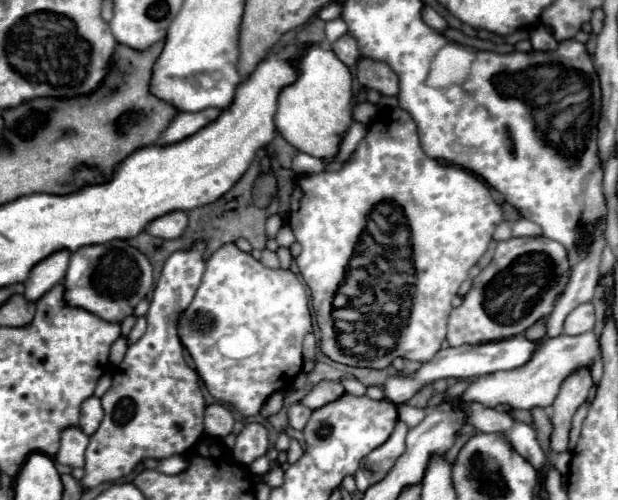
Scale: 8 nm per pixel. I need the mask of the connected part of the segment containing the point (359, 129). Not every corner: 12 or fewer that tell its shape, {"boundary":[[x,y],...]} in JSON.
{"boundary":[[354,122],[346,132],[336,162],[348,160],[368,128]]}

